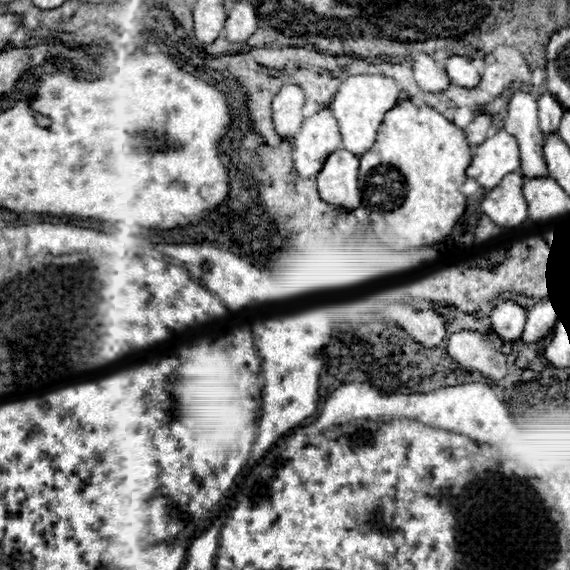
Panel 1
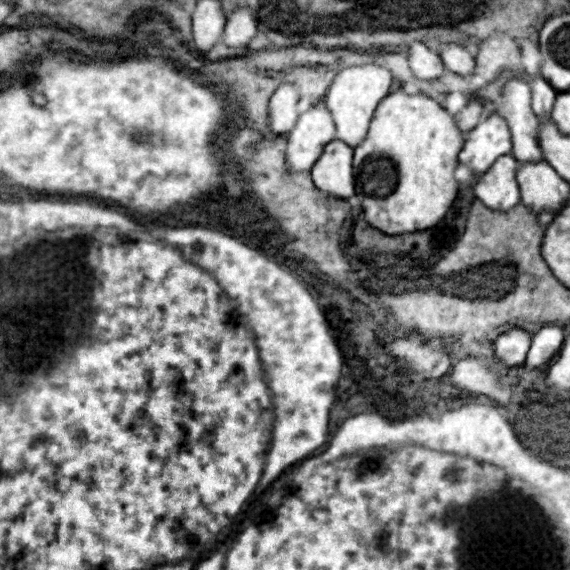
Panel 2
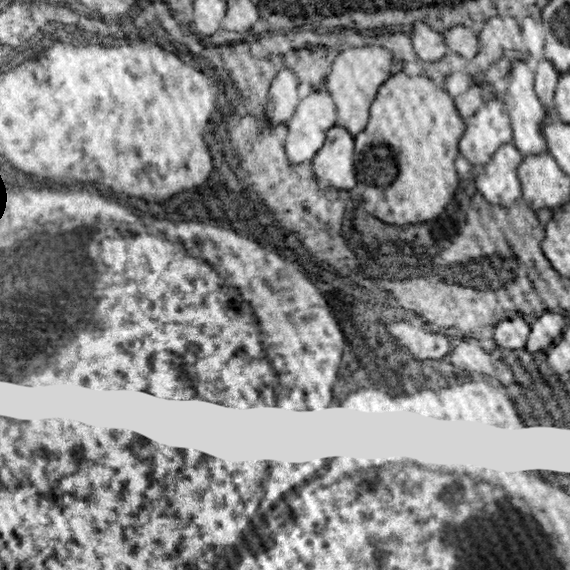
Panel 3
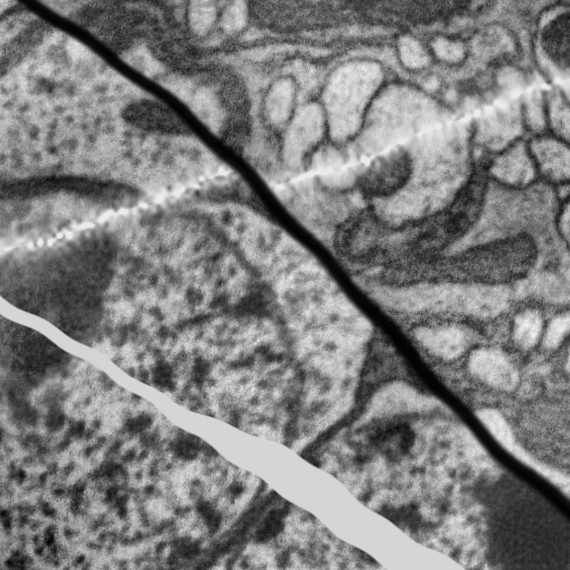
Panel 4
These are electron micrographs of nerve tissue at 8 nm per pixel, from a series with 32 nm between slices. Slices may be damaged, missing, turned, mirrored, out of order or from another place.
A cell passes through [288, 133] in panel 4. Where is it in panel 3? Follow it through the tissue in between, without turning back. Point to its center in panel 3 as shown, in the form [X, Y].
[307, 130]

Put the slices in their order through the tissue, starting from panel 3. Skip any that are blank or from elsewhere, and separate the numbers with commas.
3, 2, 1, 4

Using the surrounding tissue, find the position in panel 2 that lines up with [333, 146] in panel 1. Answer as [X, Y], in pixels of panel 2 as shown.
[328, 136]

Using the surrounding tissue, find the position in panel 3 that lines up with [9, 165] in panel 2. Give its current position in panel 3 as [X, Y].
[10, 150]

